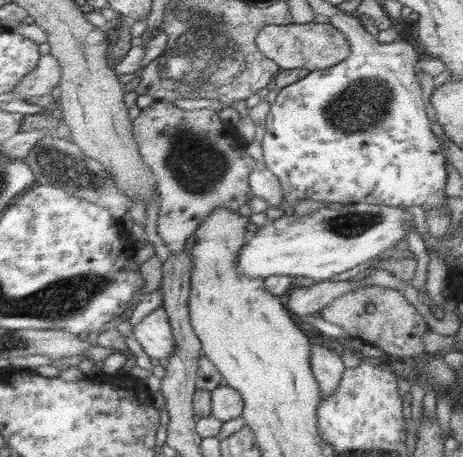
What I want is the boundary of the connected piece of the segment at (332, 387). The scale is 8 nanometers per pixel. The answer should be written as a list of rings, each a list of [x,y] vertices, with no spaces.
[[[312,344],[312,348],[310,348],[310,366],[318,381],[320,390],[324,395],[329,395],[338,388],[340,379],[342,378],[341,372],[345,367],[344,363],[342,363],[342,357],[340,357],[334,350],[330,349],[326,344]]]

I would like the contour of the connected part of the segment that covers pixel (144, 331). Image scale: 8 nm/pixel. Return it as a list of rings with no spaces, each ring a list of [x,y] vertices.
[[[163,306],[152,310],[133,326],[132,337],[142,345],[149,357],[170,358],[174,352],[172,327]]]

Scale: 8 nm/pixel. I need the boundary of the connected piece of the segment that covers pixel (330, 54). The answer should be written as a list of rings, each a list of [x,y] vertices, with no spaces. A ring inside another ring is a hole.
[[[268,24],[261,29],[256,39],[262,54],[276,62],[281,69],[305,68],[306,70],[326,70],[351,53],[350,41],[346,35],[330,24]]]

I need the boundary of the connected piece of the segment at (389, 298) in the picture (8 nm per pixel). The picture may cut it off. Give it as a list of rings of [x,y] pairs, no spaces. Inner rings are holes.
[[[378,285],[339,296],[321,310],[321,316],[340,326],[351,338],[381,348],[394,360],[423,354],[422,339],[430,332],[426,320],[399,290]]]

